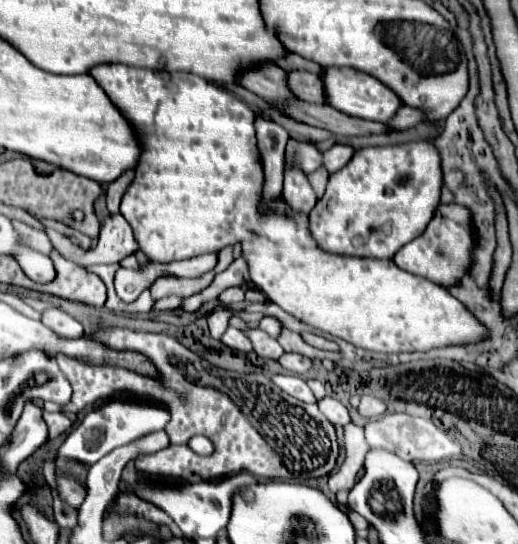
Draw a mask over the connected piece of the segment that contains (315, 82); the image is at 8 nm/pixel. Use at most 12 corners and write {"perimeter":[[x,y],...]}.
{"perimeter":[[305,70],[289,72],[289,88],[305,102],[327,104],[323,82]]}

